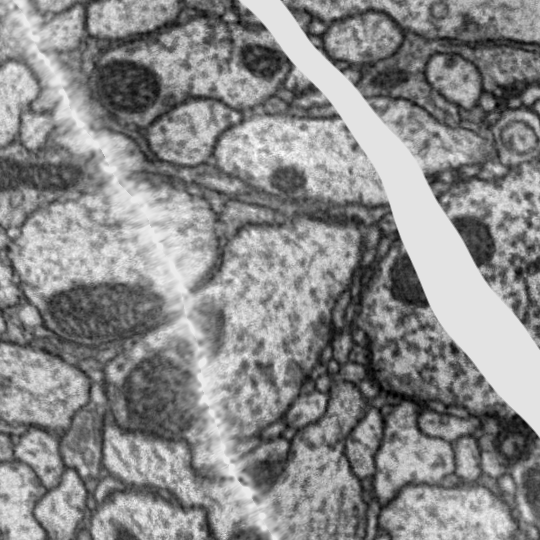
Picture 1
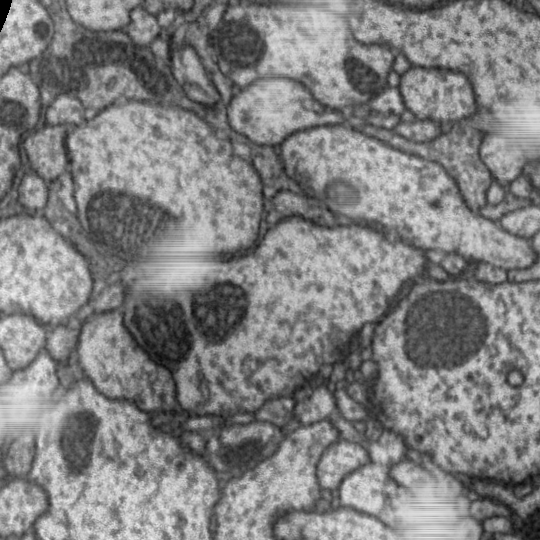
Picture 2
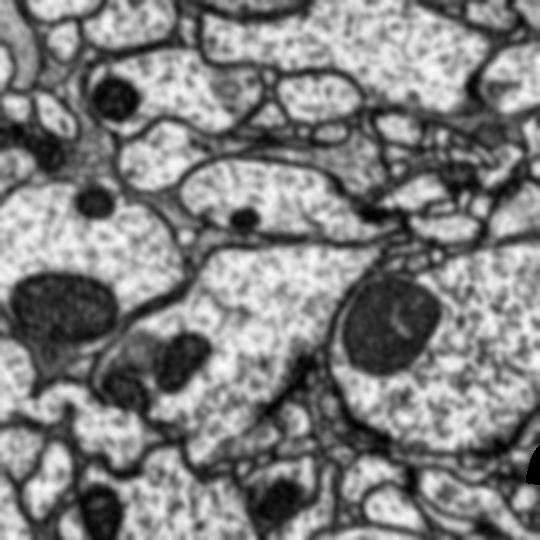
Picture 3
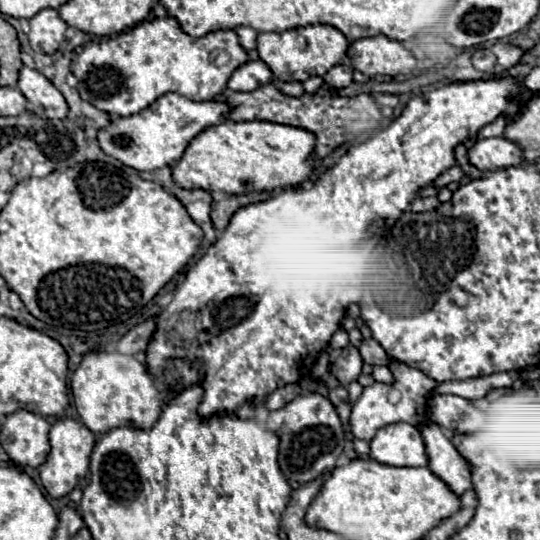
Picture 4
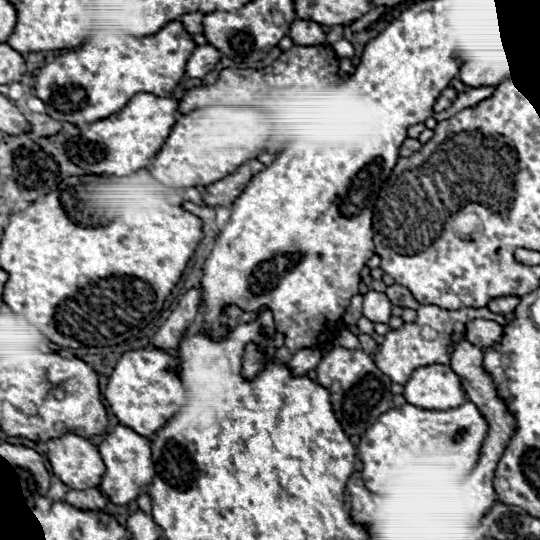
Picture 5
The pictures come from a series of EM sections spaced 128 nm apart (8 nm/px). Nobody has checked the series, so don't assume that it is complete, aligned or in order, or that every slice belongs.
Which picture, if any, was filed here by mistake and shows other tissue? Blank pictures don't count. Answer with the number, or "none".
none

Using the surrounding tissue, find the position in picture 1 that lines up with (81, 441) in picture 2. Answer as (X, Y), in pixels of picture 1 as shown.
(127, 530)

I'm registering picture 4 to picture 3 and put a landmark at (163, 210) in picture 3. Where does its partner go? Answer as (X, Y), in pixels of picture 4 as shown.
(173, 184)

